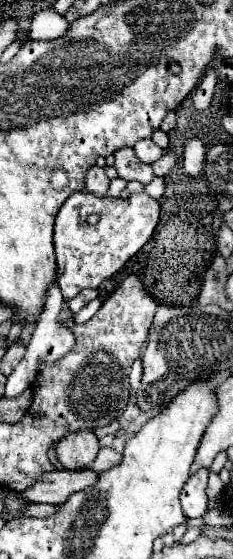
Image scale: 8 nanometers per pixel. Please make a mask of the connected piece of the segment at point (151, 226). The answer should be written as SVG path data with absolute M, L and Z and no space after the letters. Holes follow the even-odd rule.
M88 191L74 193L60 207L54 223L56 281L64 299L76 297L82 289L98 289L102 281L116 275L124 263L134 257L152 237L160 217L160 205L146 193L128 199L106 199ZM98 213L100 221L90 225L88 215Z

